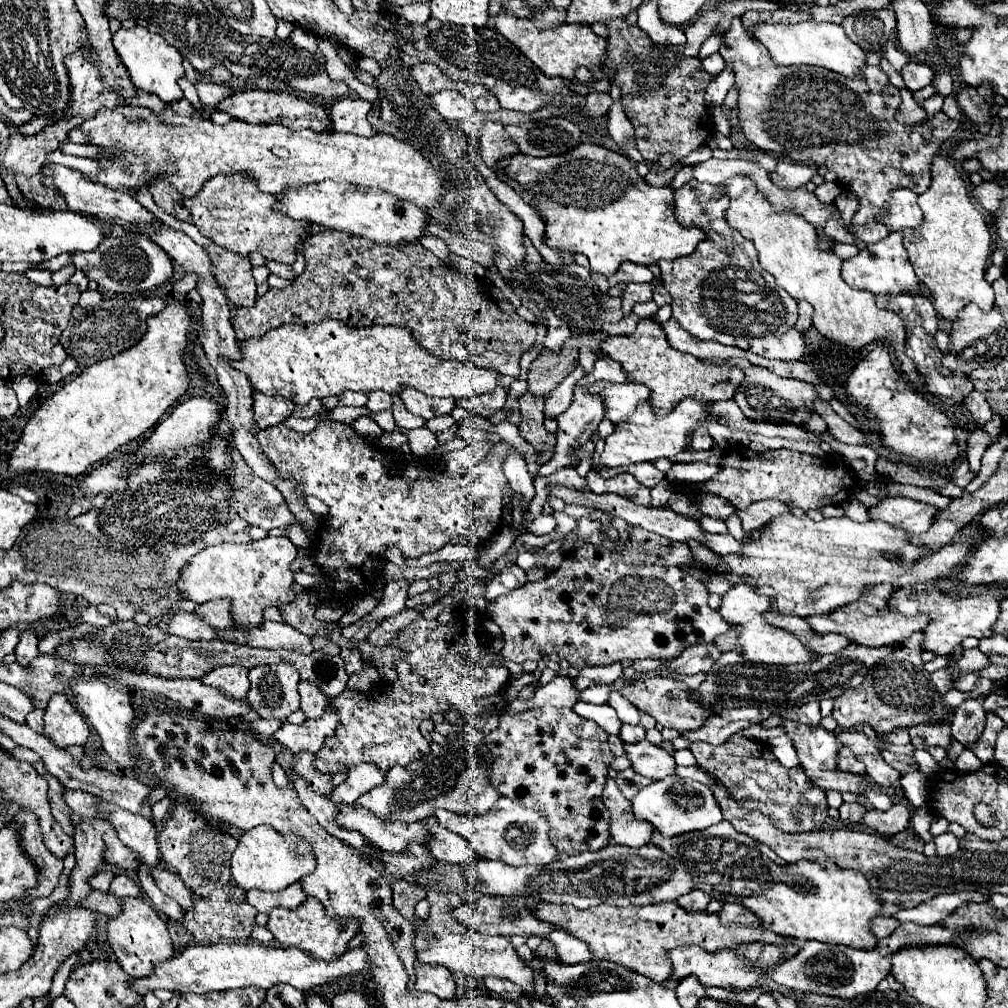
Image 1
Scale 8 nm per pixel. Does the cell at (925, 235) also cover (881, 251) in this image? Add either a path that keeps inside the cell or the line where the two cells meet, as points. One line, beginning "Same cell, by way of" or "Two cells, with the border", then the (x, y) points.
Two cells, with the border (902, 232), (903, 245), (907, 250), (907, 255), (915, 270), (915, 275), (917, 275), (922, 286), (924, 286), (924, 293)

